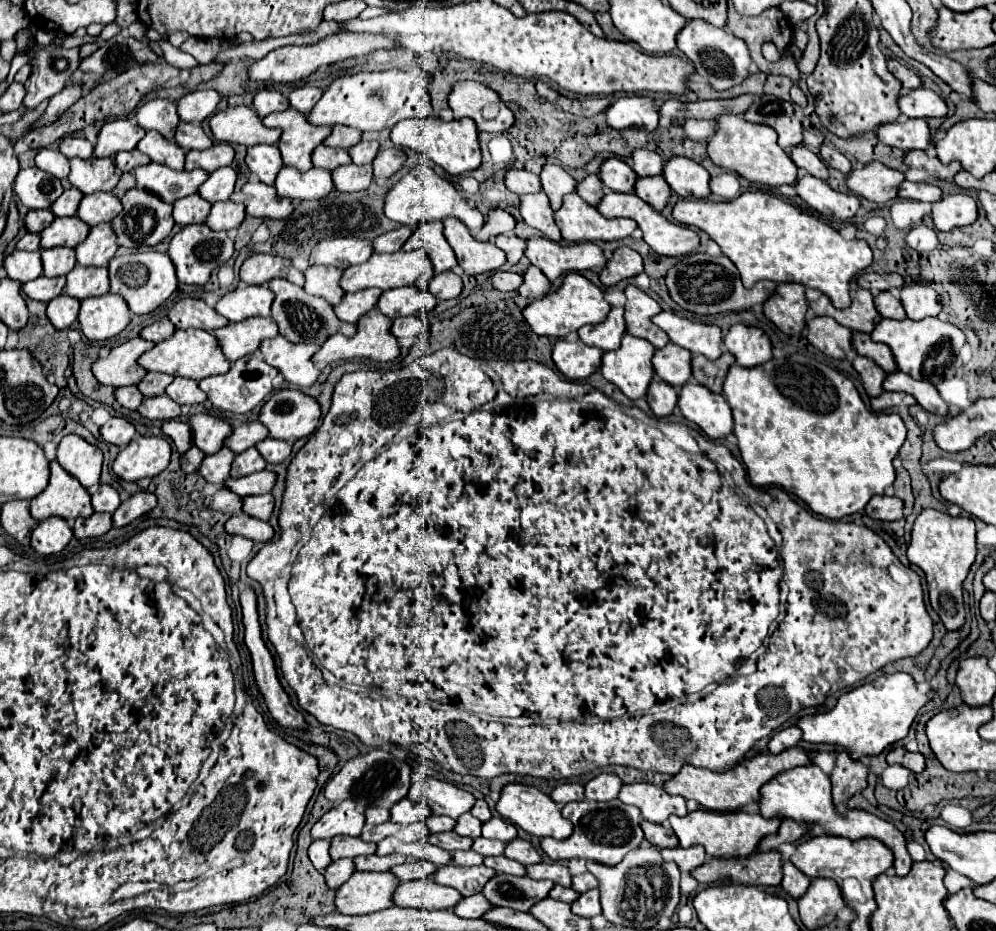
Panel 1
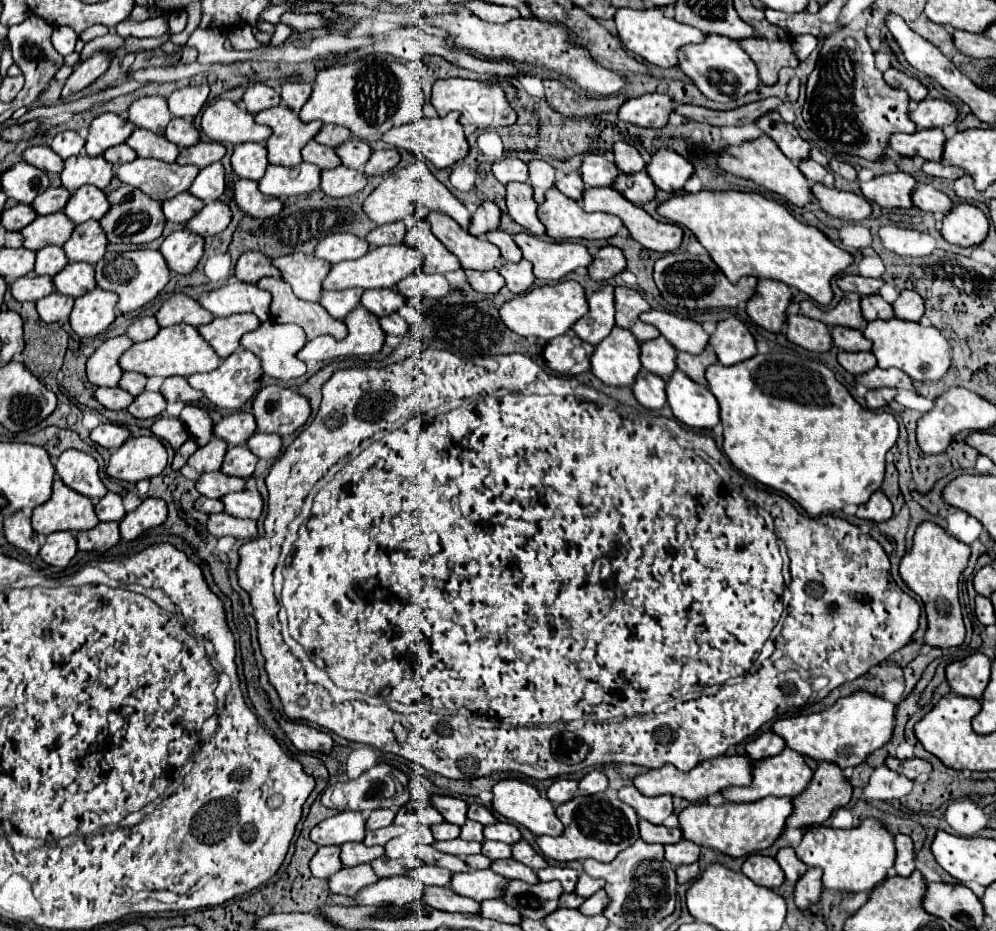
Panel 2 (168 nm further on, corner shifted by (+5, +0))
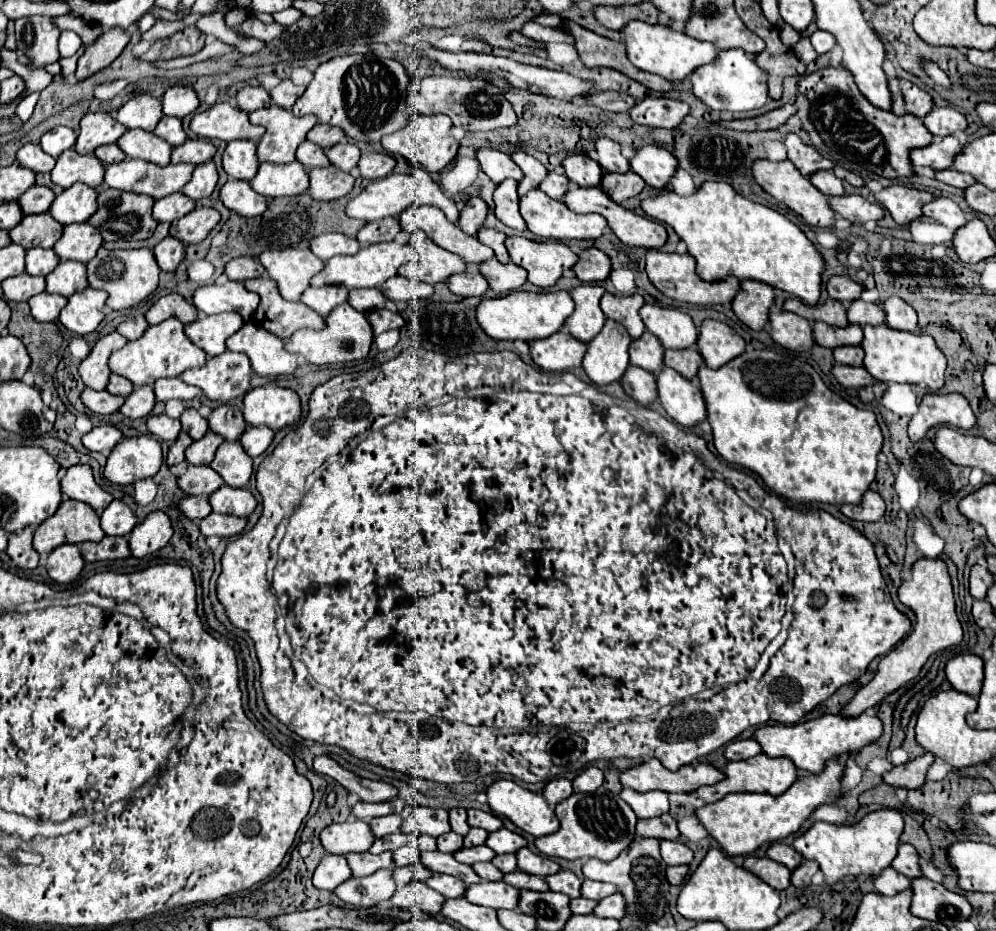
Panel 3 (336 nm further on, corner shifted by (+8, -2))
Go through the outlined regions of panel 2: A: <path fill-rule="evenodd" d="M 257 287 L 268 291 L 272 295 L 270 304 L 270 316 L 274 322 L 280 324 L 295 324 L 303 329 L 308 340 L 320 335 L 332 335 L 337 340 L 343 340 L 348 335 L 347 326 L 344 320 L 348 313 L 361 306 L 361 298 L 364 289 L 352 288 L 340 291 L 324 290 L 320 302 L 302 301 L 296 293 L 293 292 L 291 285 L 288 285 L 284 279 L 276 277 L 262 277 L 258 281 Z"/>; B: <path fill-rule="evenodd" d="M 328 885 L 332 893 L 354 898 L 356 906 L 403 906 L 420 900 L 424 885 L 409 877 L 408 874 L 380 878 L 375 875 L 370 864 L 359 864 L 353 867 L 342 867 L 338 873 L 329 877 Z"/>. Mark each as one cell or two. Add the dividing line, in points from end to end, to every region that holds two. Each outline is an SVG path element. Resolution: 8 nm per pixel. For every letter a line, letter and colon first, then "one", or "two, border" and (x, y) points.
A: two, border (320, 301), (320, 304), (334, 318), (343, 320)
B: two, border (380, 878), (363, 886), (354, 897)

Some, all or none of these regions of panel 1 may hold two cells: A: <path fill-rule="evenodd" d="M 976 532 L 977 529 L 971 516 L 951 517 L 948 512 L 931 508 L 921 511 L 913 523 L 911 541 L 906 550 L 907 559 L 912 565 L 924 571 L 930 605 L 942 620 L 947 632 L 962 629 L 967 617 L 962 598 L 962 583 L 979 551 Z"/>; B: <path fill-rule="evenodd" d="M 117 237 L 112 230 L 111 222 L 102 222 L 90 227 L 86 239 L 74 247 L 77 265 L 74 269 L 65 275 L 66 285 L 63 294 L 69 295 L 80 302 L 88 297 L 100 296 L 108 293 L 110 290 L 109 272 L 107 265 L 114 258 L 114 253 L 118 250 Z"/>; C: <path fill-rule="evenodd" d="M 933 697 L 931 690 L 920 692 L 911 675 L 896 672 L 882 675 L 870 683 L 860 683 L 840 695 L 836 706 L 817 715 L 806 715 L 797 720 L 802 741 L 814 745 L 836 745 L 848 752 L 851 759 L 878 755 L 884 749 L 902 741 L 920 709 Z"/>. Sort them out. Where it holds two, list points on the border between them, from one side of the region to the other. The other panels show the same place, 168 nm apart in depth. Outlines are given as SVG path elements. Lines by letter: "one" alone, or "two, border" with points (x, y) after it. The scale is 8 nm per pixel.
A: one
B: two, border (77, 264), (92, 265), (106, 267)
C: one

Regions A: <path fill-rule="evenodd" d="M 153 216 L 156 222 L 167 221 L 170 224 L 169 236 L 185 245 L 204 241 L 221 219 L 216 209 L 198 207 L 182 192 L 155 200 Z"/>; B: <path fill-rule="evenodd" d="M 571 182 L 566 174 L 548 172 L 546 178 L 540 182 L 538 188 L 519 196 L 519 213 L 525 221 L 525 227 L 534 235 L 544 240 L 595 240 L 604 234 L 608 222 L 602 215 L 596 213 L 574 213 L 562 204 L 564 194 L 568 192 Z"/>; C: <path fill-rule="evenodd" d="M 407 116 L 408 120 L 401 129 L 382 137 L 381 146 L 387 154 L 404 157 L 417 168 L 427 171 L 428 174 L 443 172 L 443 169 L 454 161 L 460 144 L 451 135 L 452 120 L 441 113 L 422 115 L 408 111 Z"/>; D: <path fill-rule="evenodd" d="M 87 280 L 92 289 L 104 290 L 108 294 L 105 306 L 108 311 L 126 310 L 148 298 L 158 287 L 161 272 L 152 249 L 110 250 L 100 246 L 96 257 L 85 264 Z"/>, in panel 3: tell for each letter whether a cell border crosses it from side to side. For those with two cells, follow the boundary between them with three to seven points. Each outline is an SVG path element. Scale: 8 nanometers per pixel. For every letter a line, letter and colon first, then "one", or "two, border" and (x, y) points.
A: two, border (197, 207), (183, 214), (169, 223)
B: two, border (536, 188), (539, 188), (552, 198), (560, 200)
C: one
D: one

